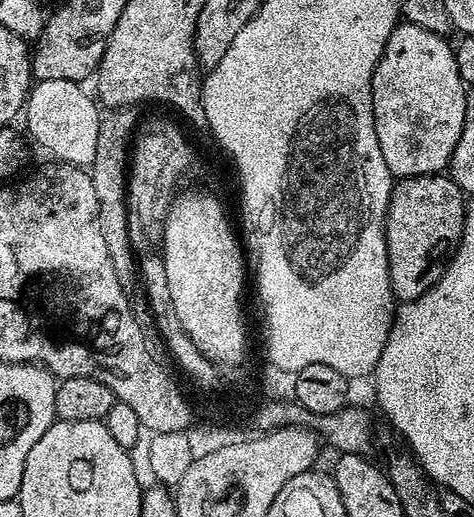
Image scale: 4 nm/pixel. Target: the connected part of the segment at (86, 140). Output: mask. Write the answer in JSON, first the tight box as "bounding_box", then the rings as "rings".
{"bounding_box":[23,80,103,169],"rings":[[[37,80],[25,99],[23,121],[29,127],[31,140],[33,135],[34,142],[43,151],[50,152],[54,161],[88,169],[95,162],[95,150],[99,150],[99,126],[103,112],[97,109],[96,102],[81,88],[84,87],[76,80]]]}

